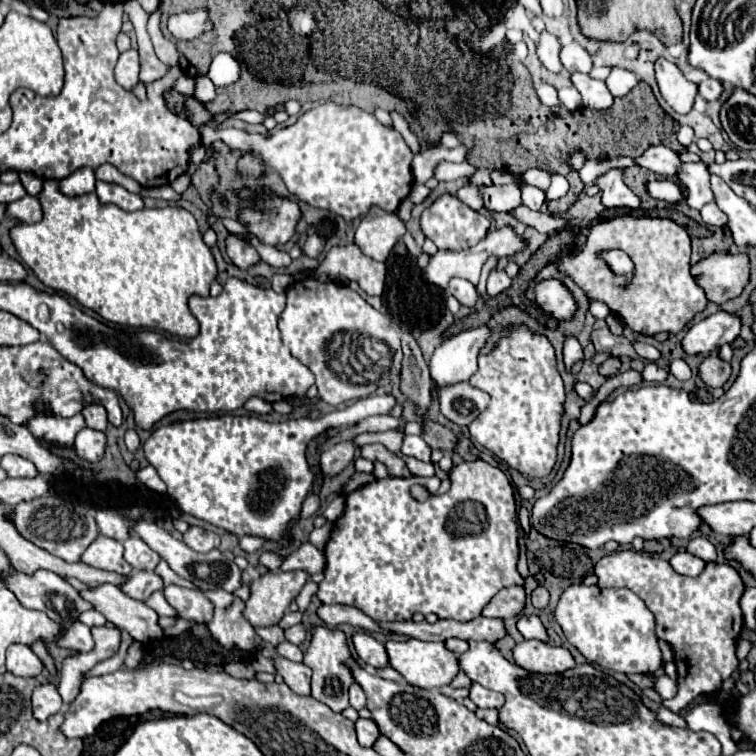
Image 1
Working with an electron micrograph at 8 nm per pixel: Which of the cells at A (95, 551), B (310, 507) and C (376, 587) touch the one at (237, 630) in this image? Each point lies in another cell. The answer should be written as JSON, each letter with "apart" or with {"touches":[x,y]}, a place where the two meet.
{"A":"apart","B":"apart","C":"apart"}

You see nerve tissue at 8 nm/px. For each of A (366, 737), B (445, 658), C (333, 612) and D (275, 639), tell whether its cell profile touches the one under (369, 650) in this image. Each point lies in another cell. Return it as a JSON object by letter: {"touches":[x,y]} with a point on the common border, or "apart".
{"A":"apart","B":{"touches":[387,654]},"C":{"touches":[363,630]},"D":"apart"}

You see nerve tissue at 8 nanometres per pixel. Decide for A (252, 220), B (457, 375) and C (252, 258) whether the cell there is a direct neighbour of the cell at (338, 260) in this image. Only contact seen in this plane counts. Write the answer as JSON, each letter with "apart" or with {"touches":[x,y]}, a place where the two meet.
{"A":"apart","B":"apart","C":"apart"}

